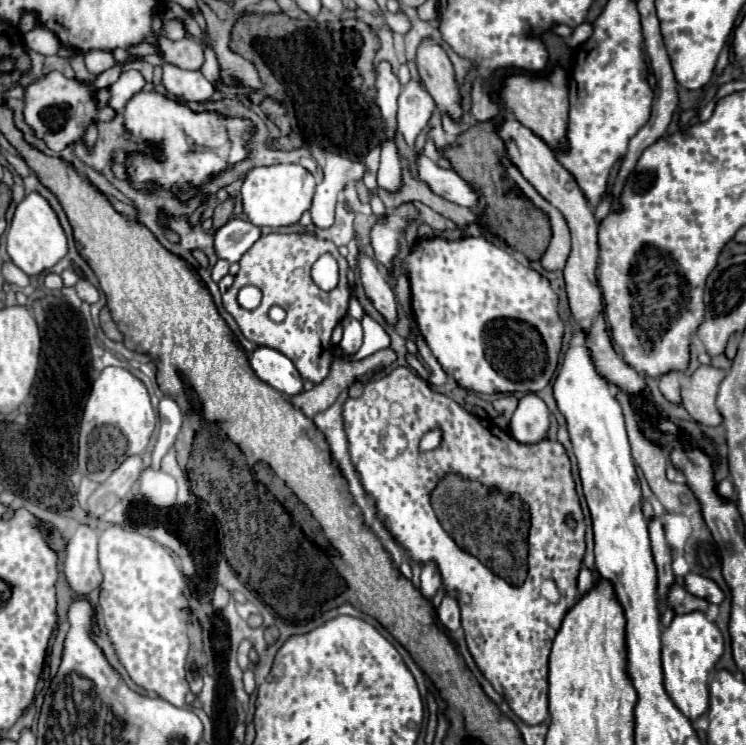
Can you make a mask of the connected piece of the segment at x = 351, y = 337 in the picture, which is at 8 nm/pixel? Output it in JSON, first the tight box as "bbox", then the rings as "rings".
{"bbox":[336,316,362,356],"rings":[[[346,316],[342,320],[342,342],[336,346],[336,356],[344,356],[344,354],[354,354],[360,346],[362,346],[362,326],[356,318]]]}

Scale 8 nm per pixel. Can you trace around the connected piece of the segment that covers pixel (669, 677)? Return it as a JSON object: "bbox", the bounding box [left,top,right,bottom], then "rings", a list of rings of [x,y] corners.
{"bbox":[662,612,724,720],"rings":[[[700,612],[678,614],[662,632],[662,670],[664,688],[674,704],[690,718],[696,720],[708,712],[708,676],[716,660],[722,656],[724,642],[718,626]]]}

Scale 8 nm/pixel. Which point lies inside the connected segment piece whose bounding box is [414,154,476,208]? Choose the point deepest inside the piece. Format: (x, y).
(442, 181)

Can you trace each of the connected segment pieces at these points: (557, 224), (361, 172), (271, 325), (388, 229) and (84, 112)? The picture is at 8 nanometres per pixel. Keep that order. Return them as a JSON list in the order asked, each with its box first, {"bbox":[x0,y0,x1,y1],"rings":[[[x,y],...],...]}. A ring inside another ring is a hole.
[{"bbox":[501,157,570,270],"rings":[[[502,157],[501,163],[504,166],[509,178],[519,186],[524,194],[543,211],[548,220],[550,220],[550,228],[552,228],[552,240],[548,250],[544,252],[544,256],[540,258],[540,264],[544,270],[562,270],[566,266],[568,254],[570,254],[570,230],[564,222],[564,216],[549,204],[533,186],[522,176],[516,166],[507,158]]]},{"bbox":[310,150,368,228],"rings":[[[324,150],[324,166],[320,170],[322,180],[316,186],[310,212],[312,222],[318,228],[328,228],[334,222],[334,206],[338,202],[338,196],[348,184],[360,182],[366,176],[368,166],[364,164],[364,160],[354,162],[338,152]]]},{"bbox":[222,232,350,384],"rings":[[[270,232],[262,236],[242,258],[240,258],[240,270],[234,276],[232,288],[228,288],[226,294],[222,294],[222,302],[228,314],[238,322],[242,334],[258,344],[258,346],[270,346],[284,356],[288,356],[300,376],[314,384],[319,384],[328,375],[332,358],[334,358],[334,344],[330,340],[334,326],[346,316],[348,312],[348,300],[350,300],[350,286],[346,280],[346,258],[340,256],[334,242],[324,240],[312,232]],[[332,254],[340,268],[340,282],[334,290],[324,292],[318,288],[310,276],[312,264],[322,256]],[[252,284],[258,286],[264,294],[262,304],[256,310],[244,310],[236,302],[236,294],[242,286]],[[274,306],[280,306],[286,310],[284,322],[272,322],[268,316],[268,310]]]},{"bbox":[372,204,416,266],"rings":[[[402,204],[394,212],[386,214],[384,222],[378,222],[372,232],[372,248],[376,254],[376,260],[390,266],[392,258],[398,254],[398,240],[402,238],[402,232],[410,220],[416,218],[416,210],[412,204]]]},{"bbox":[24,62,122,152],"rings":[[[116,62],[112,68],[102,72],[92,86],[82,86],[74,78],[68,80],[60,72],[46,74],[42,80],[38,80],[38,82],[34,82],[26,88],[26,98],[24,98],[24,102],[26,102],[26,108],[24,108],[26,122],[36,130],[38,138],[42,138],[48,144],[48,148],[52,148],[54,152],[60,152],[68,144],[80,140],[80,136],[86,132],[88,124],[94,118],[102,120],[102,122],[110,122],[110,120],[116,118],[116,112],[112,108],[98,110],[94,106],[92,90],[94,88],[106,88],[106,86],[114,84],[120,74],[122,74],[122,64],[120,62]]]}]

